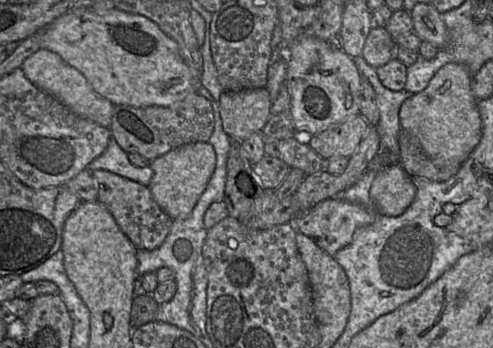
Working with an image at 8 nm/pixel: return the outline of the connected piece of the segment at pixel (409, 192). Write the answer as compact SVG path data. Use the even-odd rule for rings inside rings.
M399 164L381 169L371 185L370 197L376 211L384 216L402 215L416 195L412 178Z

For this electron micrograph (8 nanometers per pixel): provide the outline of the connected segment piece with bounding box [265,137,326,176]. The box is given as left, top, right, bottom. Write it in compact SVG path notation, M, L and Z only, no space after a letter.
M294 137L266 141L265 153L284 161L290 168L302 170L307 176L325 169L326 161L308 143L300 143Z

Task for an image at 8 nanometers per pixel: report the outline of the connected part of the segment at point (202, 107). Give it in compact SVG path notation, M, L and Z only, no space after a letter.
M191 92L169 107L115 105L110 131L125 152L138 153L152 161L182 145L208 142L214 127L211 103L197 92Z

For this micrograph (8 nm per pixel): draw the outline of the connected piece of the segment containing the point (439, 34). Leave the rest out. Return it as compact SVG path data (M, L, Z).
M417 3L410 12L413 32L421 41L431 43L437 49L448 45L449 33L441 13L431 3Z

